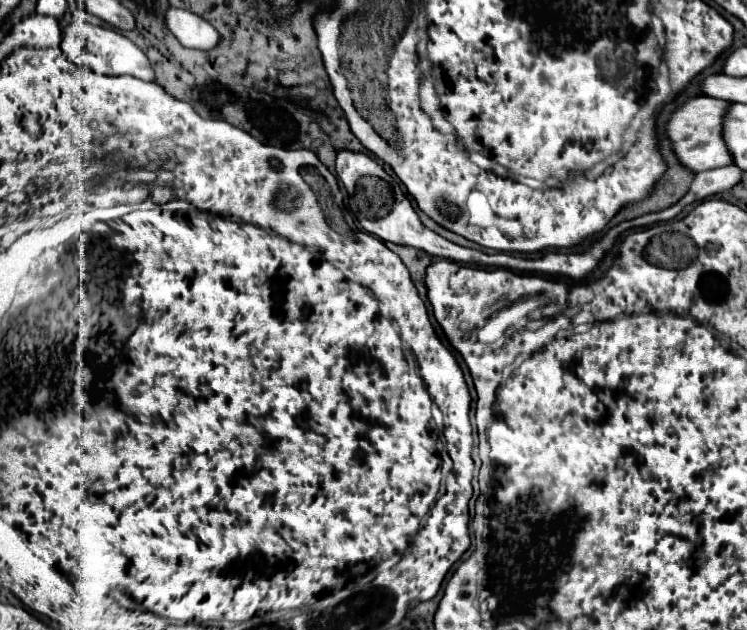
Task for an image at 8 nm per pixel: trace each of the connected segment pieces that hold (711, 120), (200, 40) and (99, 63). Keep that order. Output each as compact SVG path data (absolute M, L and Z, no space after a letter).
M697 96L697 98L683 102L681 106L675 108L675 112L669 114L665 132L671 142L671 150L675 152L681 166L685 166L687 170L697 174L703 170L731 164L731 154L723 142L723 134L721 134L723 132L721 118L723 118L723 112L727 106L729 106L729 102L725 102L725 100Z
M169 8L167 14L163 14L167 28L171 34L185 46L195 50L209 50L215 48L219 42L219 32L207 24L201 16L183 10L183 8Z
M71 20L61 34L61 42L59 42L61 52L65 54L67 60L79 64L79 66L87 66L89 70L93 70L95 74L103 74L103 76L121 76L121 74L129 74L135 76L139 80L151 82L153 80L153 70L151 70L151 62L147 60L147 56L123 34L103 28L103 26L93 26L89 22L79 22L79 20Z

